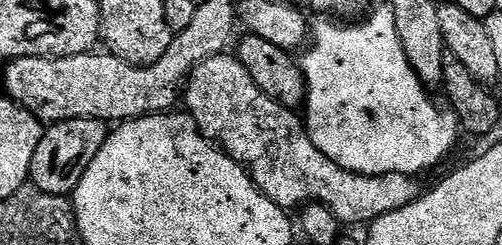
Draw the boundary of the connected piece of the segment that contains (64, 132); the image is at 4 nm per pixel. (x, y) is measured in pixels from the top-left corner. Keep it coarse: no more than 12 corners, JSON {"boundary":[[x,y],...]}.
{"boundary":[[99,118],[48,125],[30,185],[70,195],[107,143]]}

